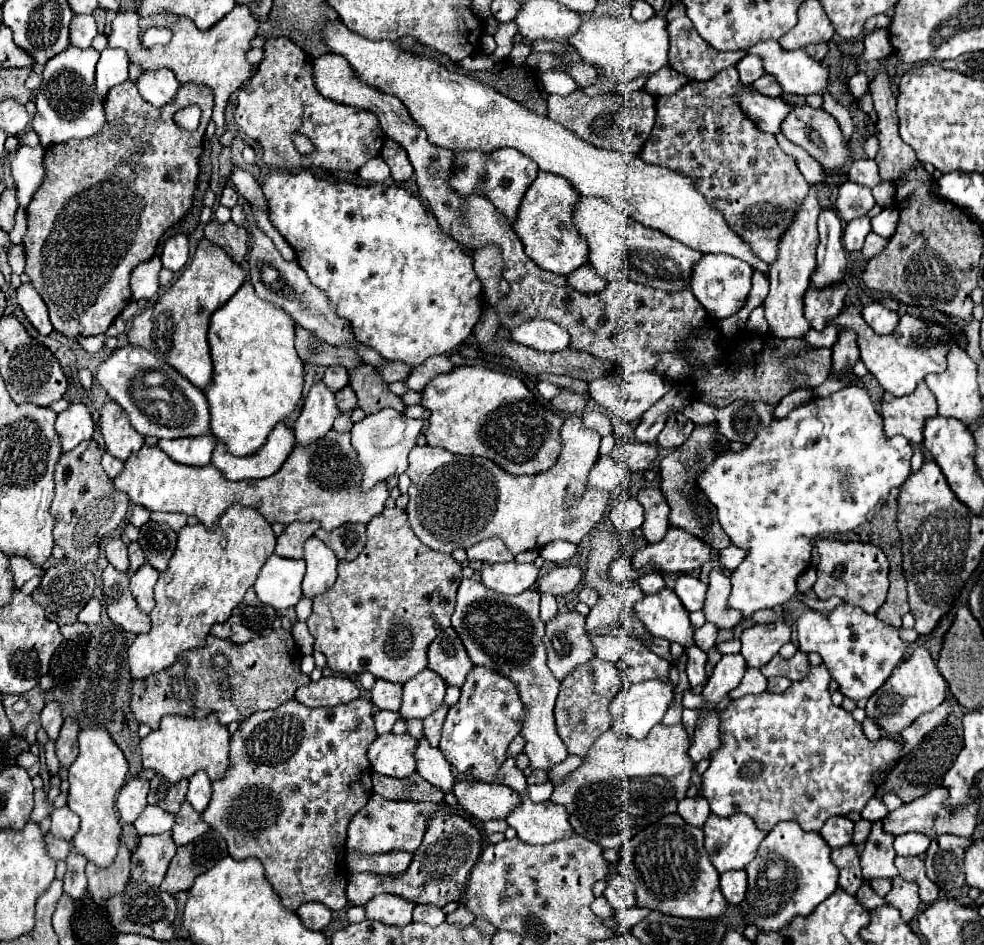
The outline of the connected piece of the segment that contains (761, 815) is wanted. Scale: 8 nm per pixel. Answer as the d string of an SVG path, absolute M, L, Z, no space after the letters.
M822 662L818 666L810 666L808 676L792 682L782 694L748 694L734 700L722 712L722 748L714 752L710 766L702 776L702 796L710 802L710 810L716 816L748 814L764 832L770 832L778 822L786 820L798 822L804 830L818 832L832 816L848 816L850 812L864 810L866 802L876 792L874 776L900 758L902 744L890 736L870 742L862 732L862 724L858 724L844 708L832 704L828 696L830 682L832 672Z

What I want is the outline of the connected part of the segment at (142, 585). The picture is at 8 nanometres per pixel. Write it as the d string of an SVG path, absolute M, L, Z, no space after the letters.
M144 564L130 578L132 596L134 596L136 604L140 606L140 610L146 614L150 614L154 608L154 584L156 584L156 580L158 580L158 572L150 564Z

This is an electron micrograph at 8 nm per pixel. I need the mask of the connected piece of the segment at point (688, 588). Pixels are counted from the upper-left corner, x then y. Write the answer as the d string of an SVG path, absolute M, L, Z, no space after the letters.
M690 574L678 576L676 586L674 586L676 596L682 600L682 604L684 604L690 612L702 610L704 600L706 600L706 590L708 590L708 586L706 586L704 582L700 582L698 578L690 576Z

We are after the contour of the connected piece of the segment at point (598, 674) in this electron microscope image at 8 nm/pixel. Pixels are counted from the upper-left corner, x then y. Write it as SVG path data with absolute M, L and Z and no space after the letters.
M592 658L586 664L574 668L574 672L570 672L564 678L558 700L556 700L554 716L556 716L558 736L566 744L568 754L576 754L576 756L584 758L588 754L590 746L612 726L612 714L610 714L608 706L622 690L626 690L626 686L628 686L628 682L620 676L618 668L614 668L614 664L598 660L598 658Z

